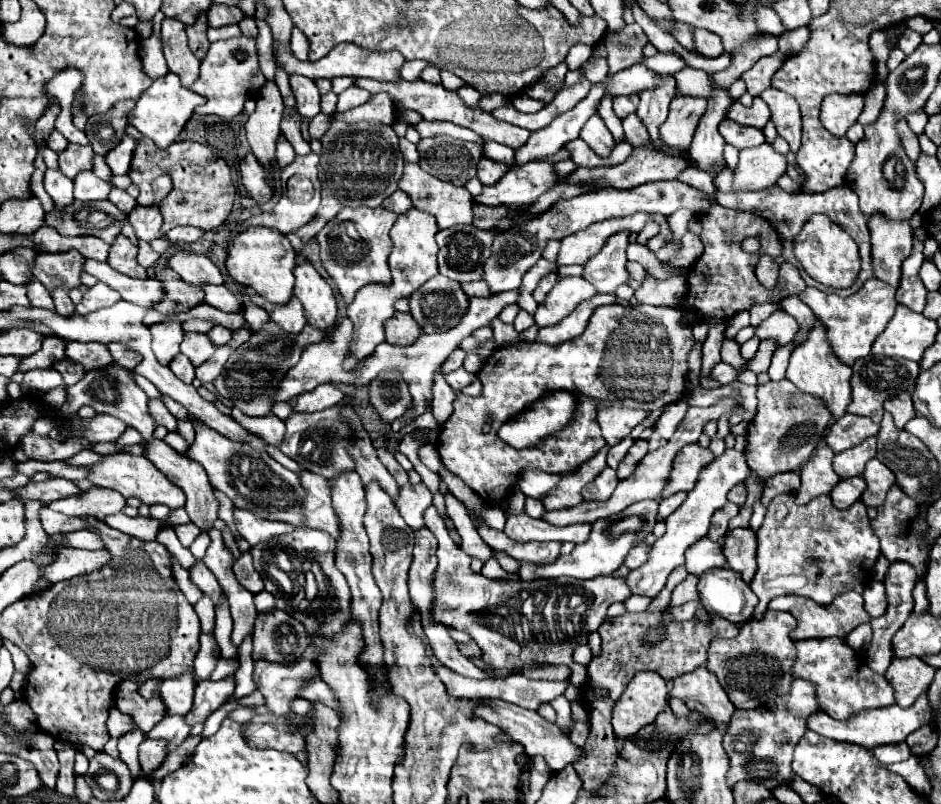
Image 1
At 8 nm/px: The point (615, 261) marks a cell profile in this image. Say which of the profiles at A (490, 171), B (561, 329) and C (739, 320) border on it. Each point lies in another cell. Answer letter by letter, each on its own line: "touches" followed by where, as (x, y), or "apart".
A: apart
B: touches (605, 294)
C: apart

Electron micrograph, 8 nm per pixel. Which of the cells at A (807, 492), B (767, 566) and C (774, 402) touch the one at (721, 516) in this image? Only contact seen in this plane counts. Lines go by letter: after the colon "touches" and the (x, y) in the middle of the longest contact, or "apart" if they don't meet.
A: apart
B: apart
C: touches (732, 518)

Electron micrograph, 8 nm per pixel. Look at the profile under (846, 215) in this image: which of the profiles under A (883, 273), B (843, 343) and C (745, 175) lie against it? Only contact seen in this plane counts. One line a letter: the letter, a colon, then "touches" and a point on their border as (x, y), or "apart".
A: touches (870, 248)
B: touches (851, 294)
C: touches (755, 190)

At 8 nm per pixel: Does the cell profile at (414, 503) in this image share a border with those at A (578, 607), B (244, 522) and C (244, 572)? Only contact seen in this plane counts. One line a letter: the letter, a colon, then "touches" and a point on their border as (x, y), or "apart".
A: touches (423, 514)
B: apart
C: apart

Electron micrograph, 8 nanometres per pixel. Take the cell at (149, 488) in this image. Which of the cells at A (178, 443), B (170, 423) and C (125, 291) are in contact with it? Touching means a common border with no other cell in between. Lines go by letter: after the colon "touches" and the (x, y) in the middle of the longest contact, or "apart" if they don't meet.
A: apart
B: apart
C: apart

